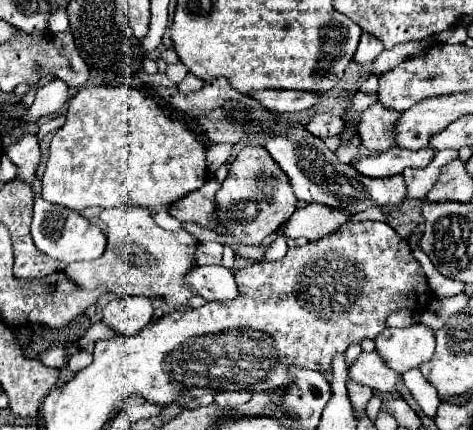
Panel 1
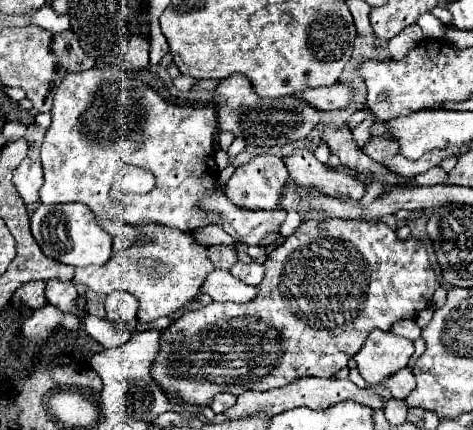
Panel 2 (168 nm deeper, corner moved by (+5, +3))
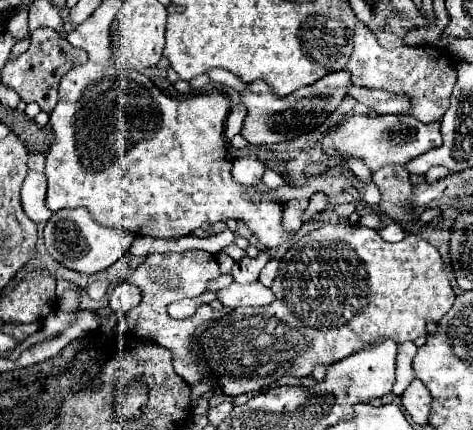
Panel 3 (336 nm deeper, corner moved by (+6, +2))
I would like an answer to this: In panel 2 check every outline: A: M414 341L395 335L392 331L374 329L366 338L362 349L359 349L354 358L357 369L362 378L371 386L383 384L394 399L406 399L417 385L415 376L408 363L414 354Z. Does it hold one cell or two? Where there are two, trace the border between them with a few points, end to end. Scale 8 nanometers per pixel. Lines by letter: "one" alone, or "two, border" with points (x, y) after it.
A: two, border (406, 367), (402, 367), (388, 375), (382, 381), (383, 383)

